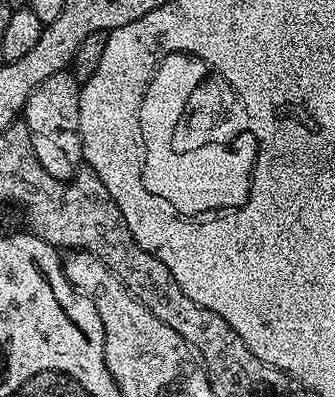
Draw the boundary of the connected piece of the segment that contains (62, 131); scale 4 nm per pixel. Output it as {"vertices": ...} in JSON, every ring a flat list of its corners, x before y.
{"vertices":[[63,71,44,79,32,95,28,95,28,103,24,110,24,123,30,132,32,147,36,157,56,179,69,182,70,178,83,168,82,136,80,135,80,83,73,72]]}

